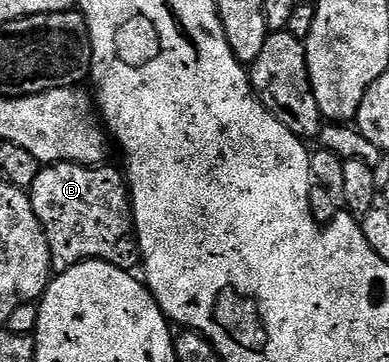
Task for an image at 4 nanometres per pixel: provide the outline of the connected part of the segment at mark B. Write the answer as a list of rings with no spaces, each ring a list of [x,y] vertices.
[[[50,164],[42,167],[39,178],[27,189],[29,201],[35,210],[35,218],[45,231],[49,257],[53,272],[66,272],[71,266],[85,260],[102,260],[116,268],[133,270],[142,263],[143,257],[137,247],[133,231],[133,205],[126,177],[110,166],[90,166],[88,164]]]

